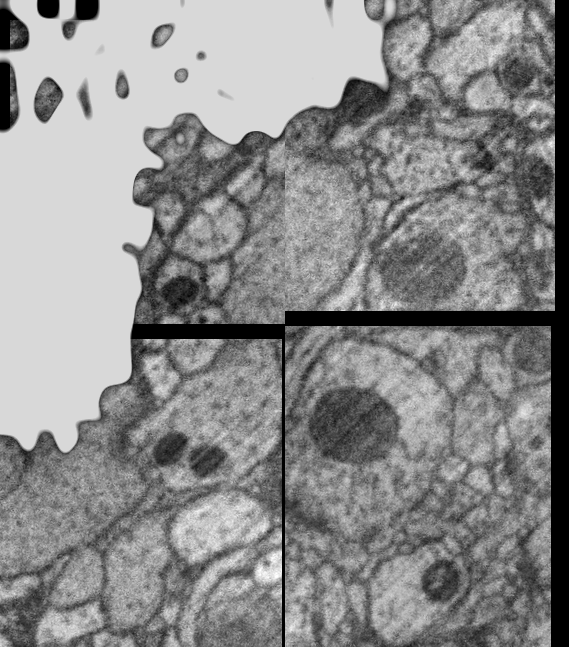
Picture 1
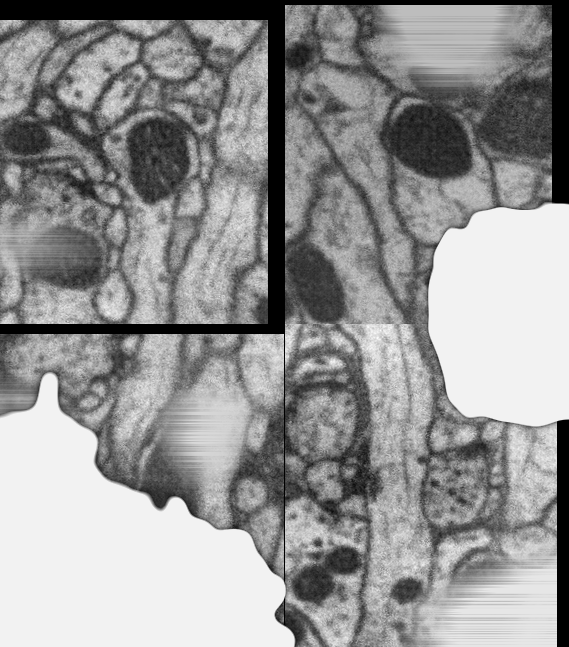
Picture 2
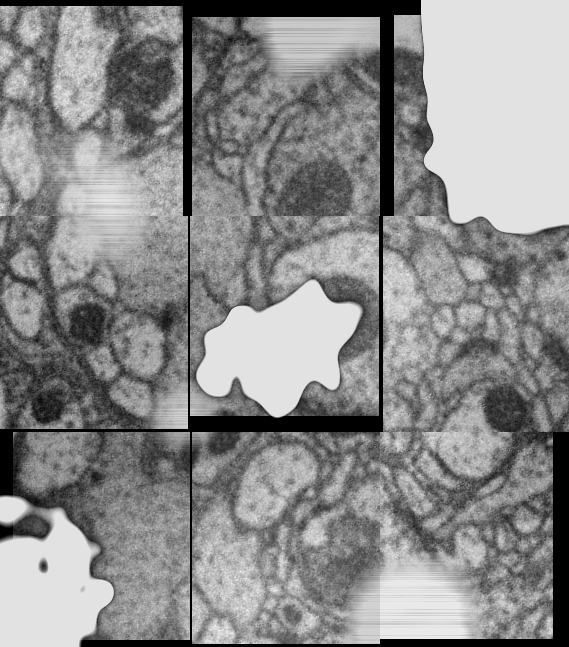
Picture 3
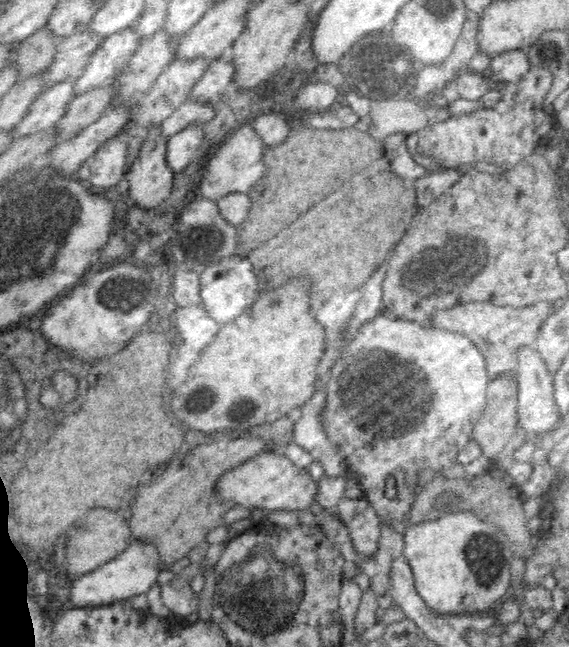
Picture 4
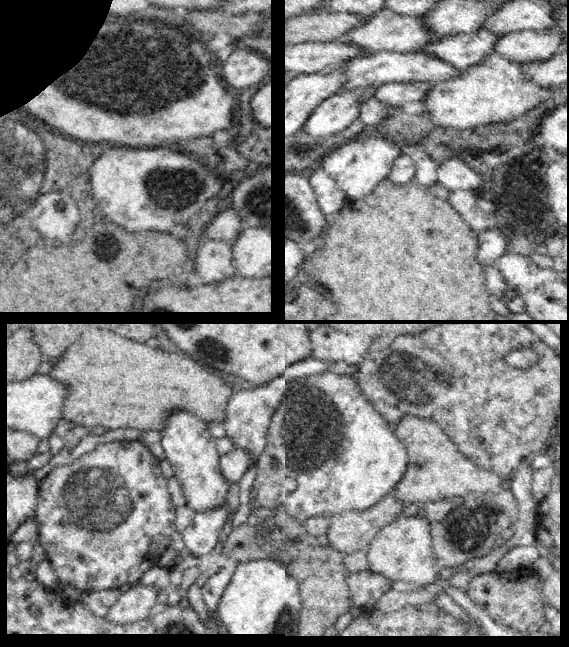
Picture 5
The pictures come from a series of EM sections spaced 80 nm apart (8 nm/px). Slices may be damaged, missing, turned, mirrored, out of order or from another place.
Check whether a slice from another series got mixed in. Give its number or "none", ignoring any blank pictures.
2

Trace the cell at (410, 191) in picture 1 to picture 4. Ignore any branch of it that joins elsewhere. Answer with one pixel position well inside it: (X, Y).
(510, 131)

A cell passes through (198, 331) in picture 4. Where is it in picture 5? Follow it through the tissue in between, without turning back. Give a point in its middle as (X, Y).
(214, 262)

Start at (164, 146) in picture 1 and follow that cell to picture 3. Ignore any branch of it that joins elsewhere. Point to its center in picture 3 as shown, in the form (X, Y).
(0, 196)

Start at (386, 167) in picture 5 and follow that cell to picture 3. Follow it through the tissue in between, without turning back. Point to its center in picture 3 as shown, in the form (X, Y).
(78, 241)

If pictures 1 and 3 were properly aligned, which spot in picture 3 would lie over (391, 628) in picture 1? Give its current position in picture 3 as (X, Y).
(468, 471)

